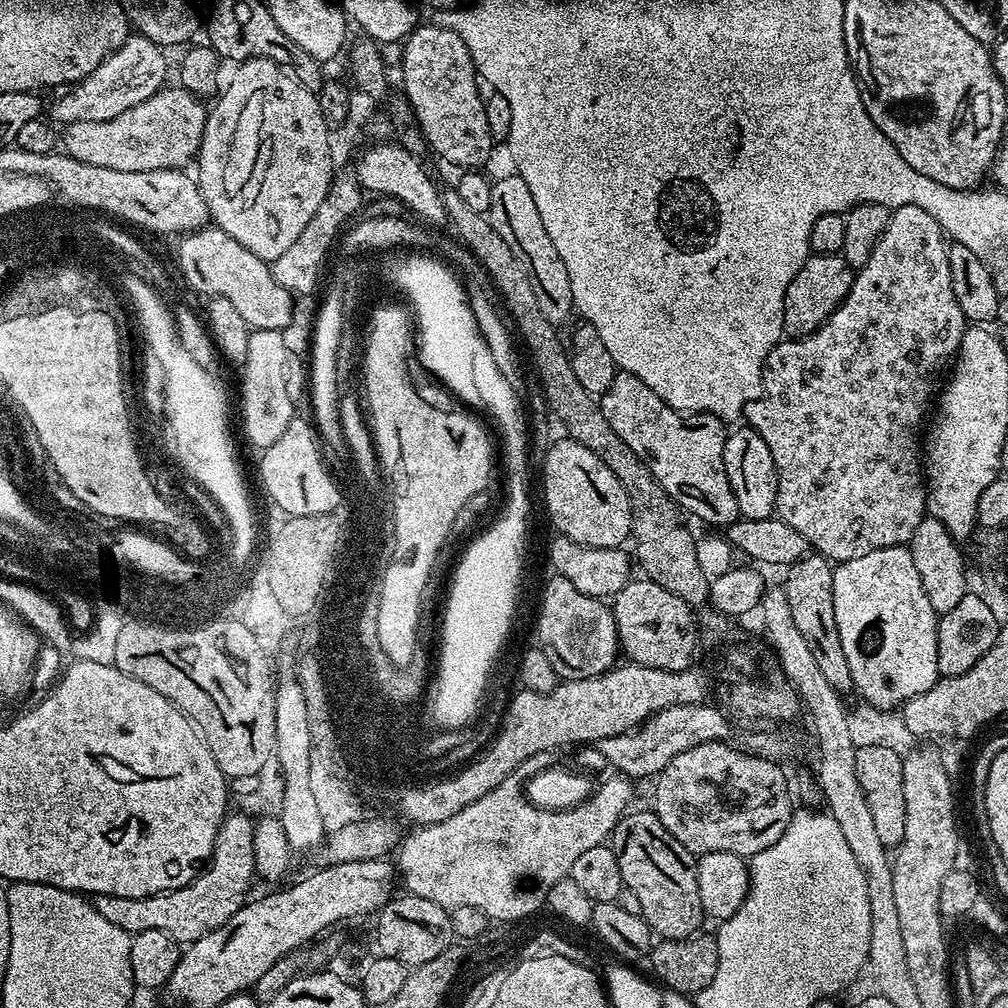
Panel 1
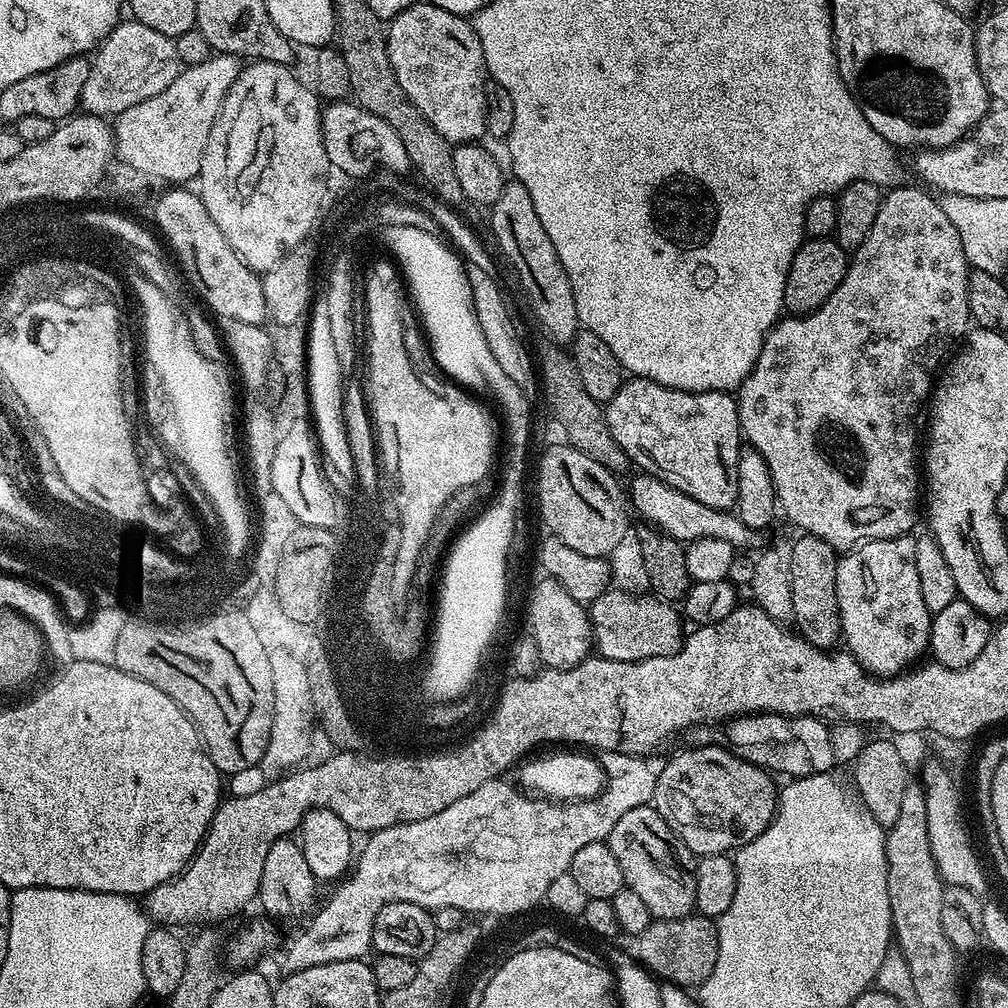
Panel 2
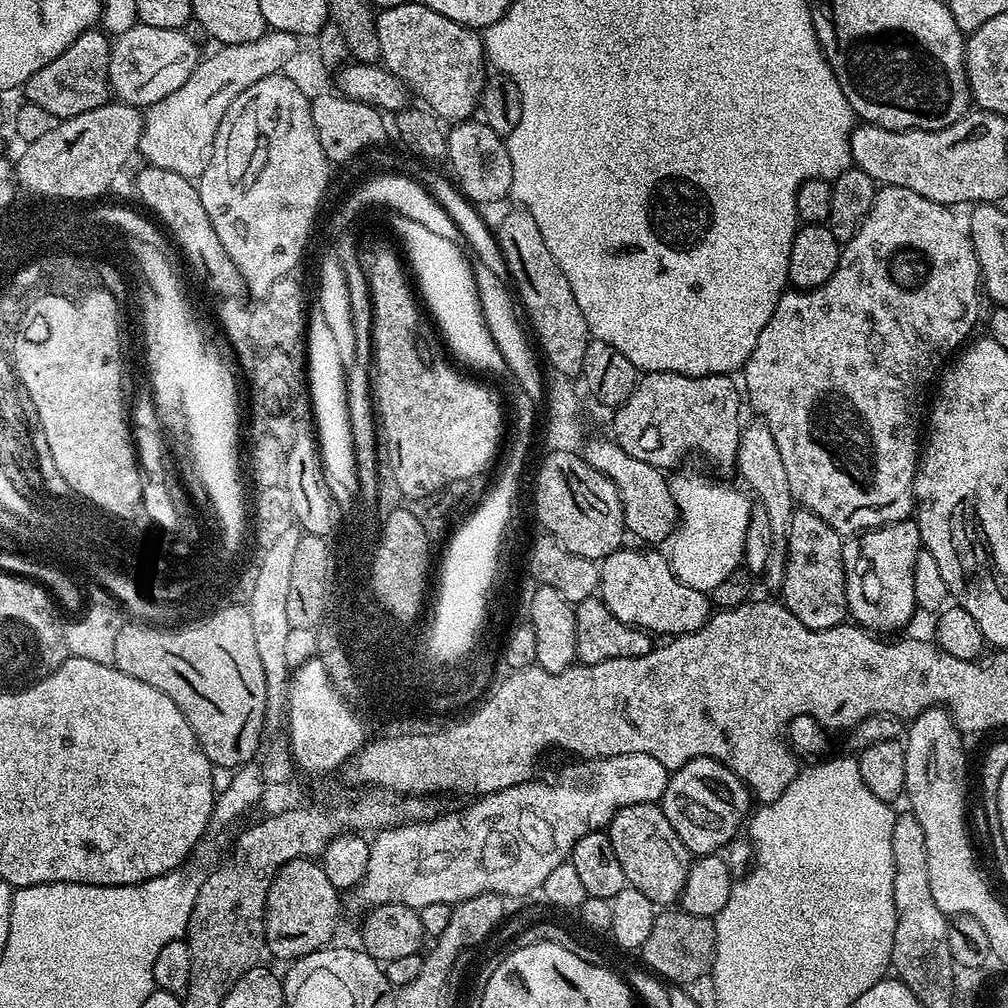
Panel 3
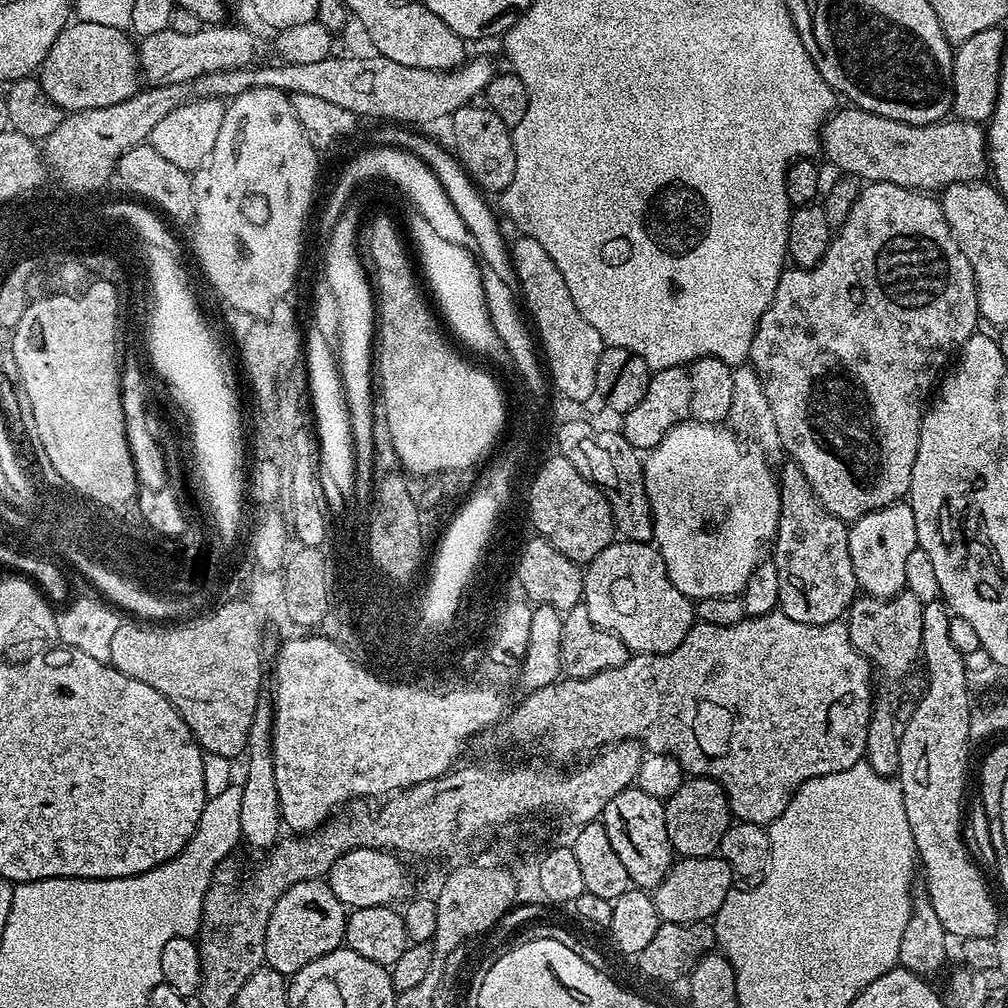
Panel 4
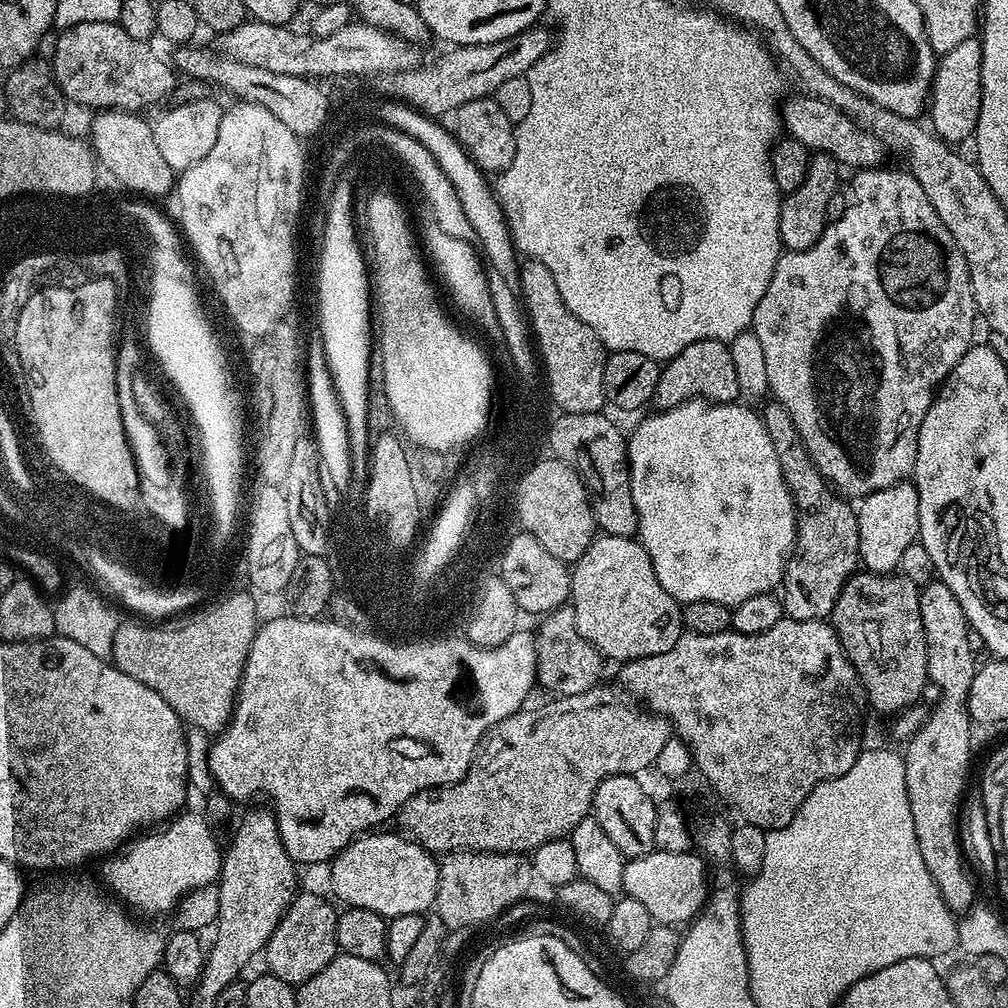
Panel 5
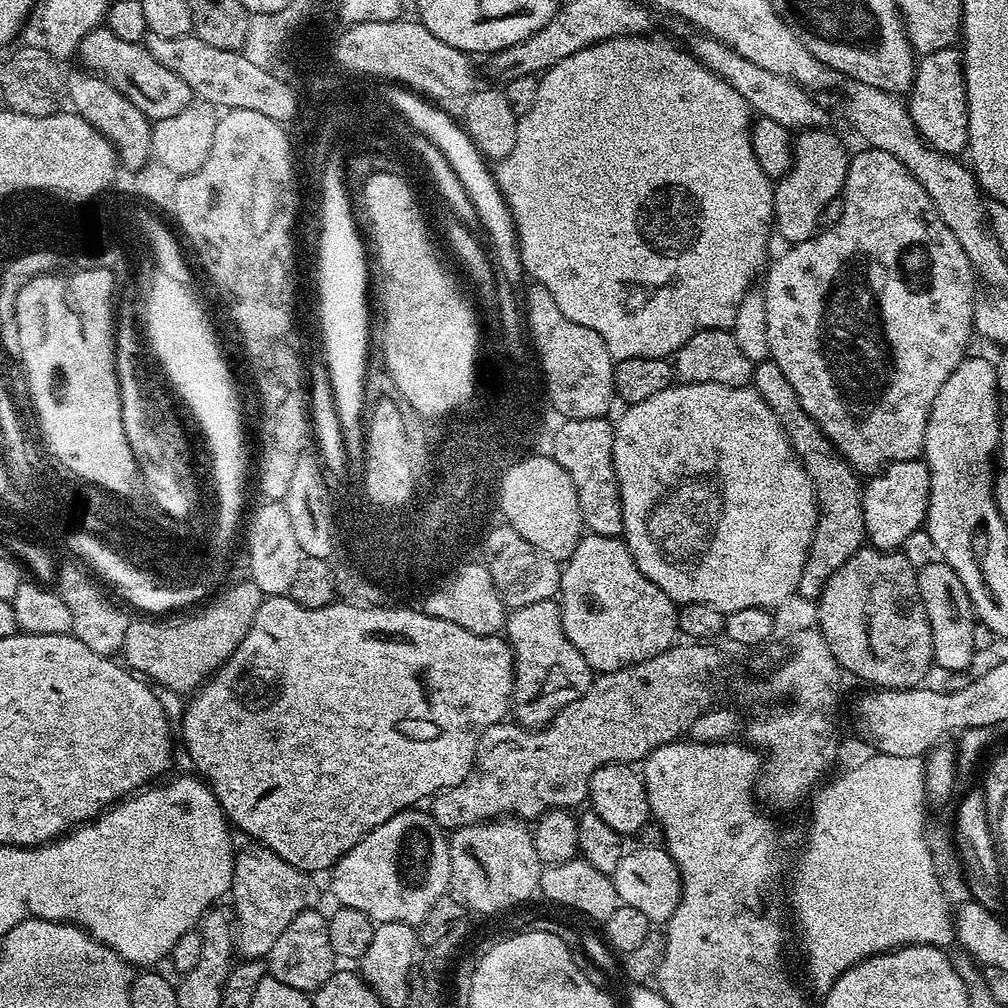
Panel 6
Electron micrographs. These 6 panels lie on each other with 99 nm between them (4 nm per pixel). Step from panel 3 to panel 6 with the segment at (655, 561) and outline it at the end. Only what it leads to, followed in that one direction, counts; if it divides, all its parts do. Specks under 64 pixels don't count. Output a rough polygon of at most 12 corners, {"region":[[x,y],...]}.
{"region":[[615,536],[560,573],[566,638],[596,674],[653,660],[676,601]]}

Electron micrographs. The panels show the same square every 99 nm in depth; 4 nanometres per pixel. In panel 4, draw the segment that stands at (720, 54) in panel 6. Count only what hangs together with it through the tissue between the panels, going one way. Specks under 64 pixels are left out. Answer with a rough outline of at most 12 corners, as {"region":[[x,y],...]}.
{"region":[[855,106],[823,155],[864,182],[929,194],[989,175],[979,123],[903,124]]}

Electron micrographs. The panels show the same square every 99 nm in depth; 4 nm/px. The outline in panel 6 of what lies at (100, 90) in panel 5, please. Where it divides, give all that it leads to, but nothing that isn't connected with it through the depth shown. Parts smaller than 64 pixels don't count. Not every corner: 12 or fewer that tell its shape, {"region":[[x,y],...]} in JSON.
{"region":[[107,26],[78,60],[155,122],[194,103],[190,86],[143,43]]}

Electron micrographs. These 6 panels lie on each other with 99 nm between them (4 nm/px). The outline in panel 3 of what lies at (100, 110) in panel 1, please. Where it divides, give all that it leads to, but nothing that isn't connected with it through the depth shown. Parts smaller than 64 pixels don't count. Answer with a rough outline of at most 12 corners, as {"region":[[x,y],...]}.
{"region":[[137,22],[110,44],[108,87],[141,110],[200,61],[183,29]]}

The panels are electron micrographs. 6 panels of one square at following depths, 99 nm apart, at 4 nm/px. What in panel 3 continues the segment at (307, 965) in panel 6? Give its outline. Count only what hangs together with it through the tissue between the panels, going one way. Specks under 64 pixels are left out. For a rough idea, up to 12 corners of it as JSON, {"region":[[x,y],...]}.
{"region":[[286,862],[264,907],[267,951],[331,945],[340,896],[323,863]]}

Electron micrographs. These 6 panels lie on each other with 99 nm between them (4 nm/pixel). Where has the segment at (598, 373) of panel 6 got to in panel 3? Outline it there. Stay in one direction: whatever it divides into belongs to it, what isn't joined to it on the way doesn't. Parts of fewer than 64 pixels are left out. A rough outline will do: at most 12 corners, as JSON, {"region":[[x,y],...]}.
{"region":[[527,210],[494,232],[527,323],[564,371],[588,323]]}

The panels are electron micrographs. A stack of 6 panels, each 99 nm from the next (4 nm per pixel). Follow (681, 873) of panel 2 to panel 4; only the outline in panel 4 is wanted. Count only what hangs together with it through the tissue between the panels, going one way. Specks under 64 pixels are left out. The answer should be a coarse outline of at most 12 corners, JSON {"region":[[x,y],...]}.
{"region":[[639,786],[606,802],[602,823],[635,887],[674,863],[661,797]]}

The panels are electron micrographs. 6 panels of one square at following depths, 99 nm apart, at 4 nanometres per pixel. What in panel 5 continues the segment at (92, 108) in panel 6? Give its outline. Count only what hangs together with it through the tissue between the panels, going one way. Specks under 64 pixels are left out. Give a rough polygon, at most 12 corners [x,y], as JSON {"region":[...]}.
{"region":[[100,110],[90,147],[144,198],[173,191],[177,173],[143,115]]}

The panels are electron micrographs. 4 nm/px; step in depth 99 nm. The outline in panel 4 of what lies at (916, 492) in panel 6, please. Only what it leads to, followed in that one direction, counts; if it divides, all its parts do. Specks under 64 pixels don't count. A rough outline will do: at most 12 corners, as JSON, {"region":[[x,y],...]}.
{"region":[[897,502],[851,521],[859,591],[905,591],[918,547],[912,505]]}

